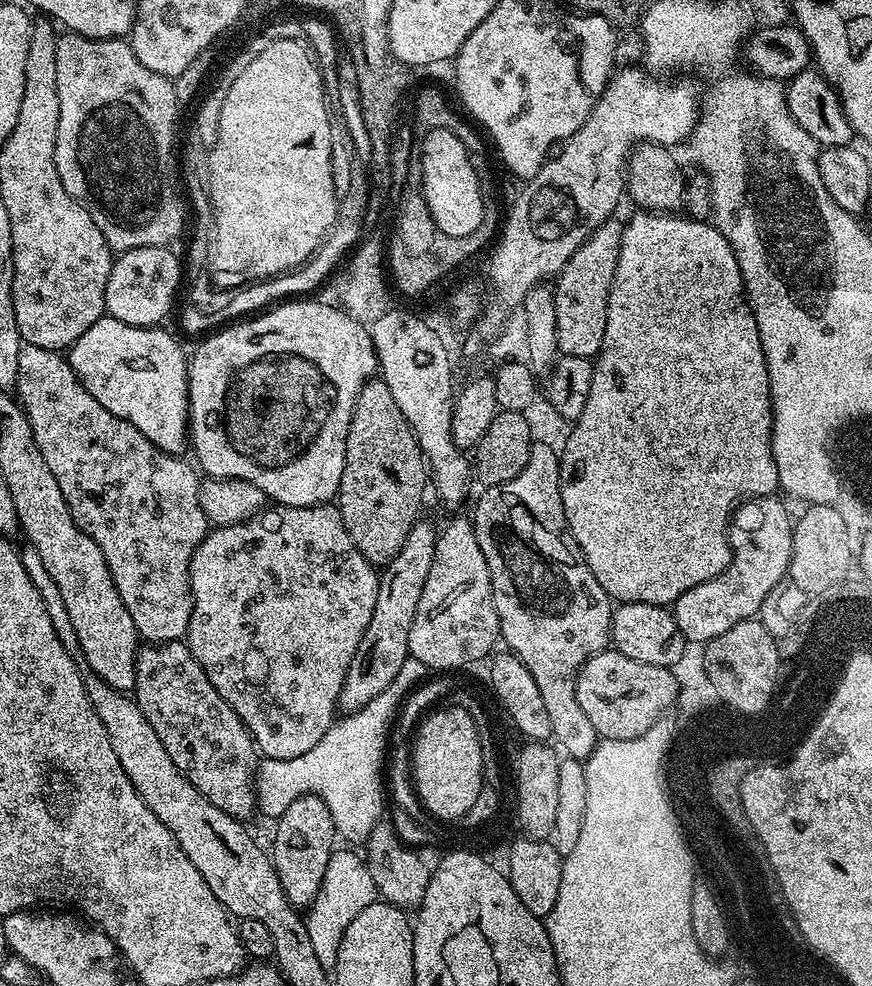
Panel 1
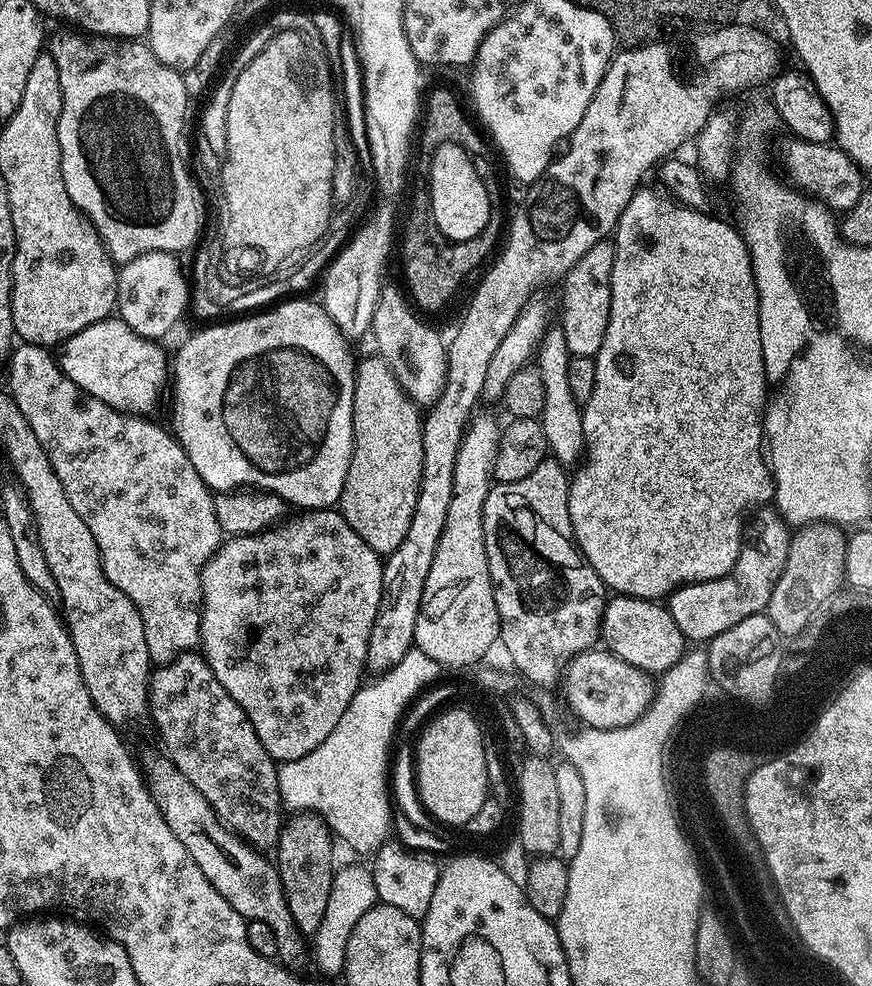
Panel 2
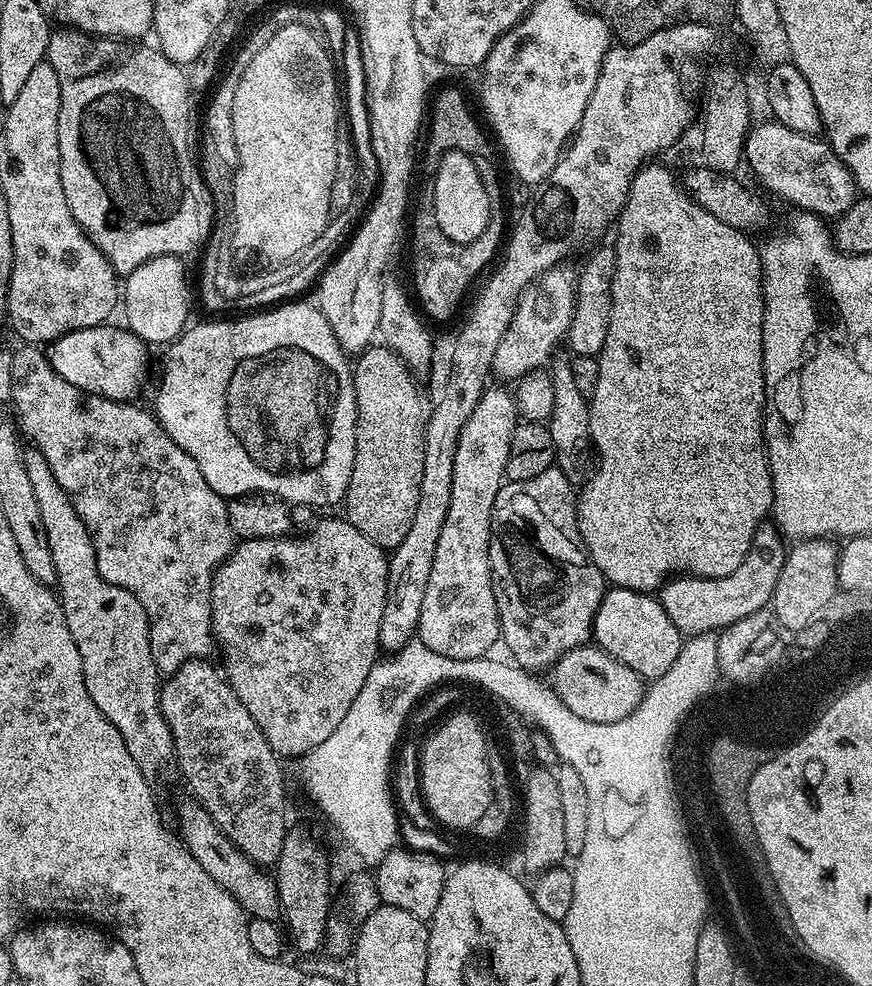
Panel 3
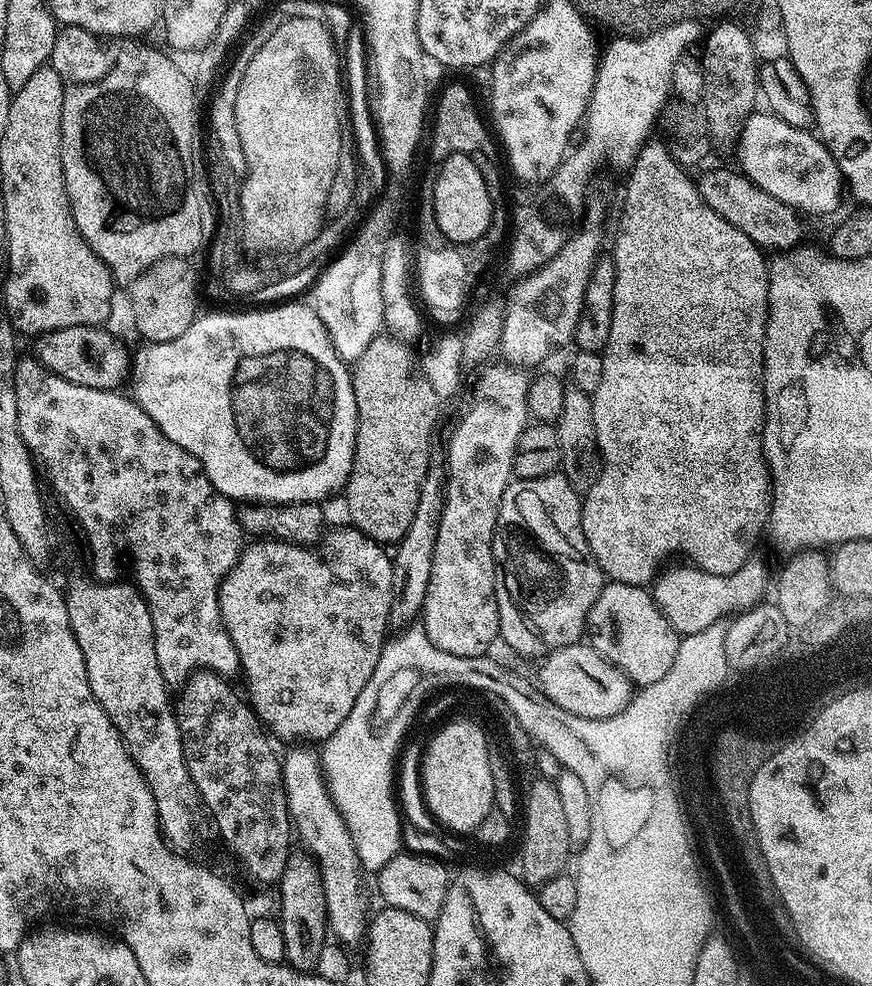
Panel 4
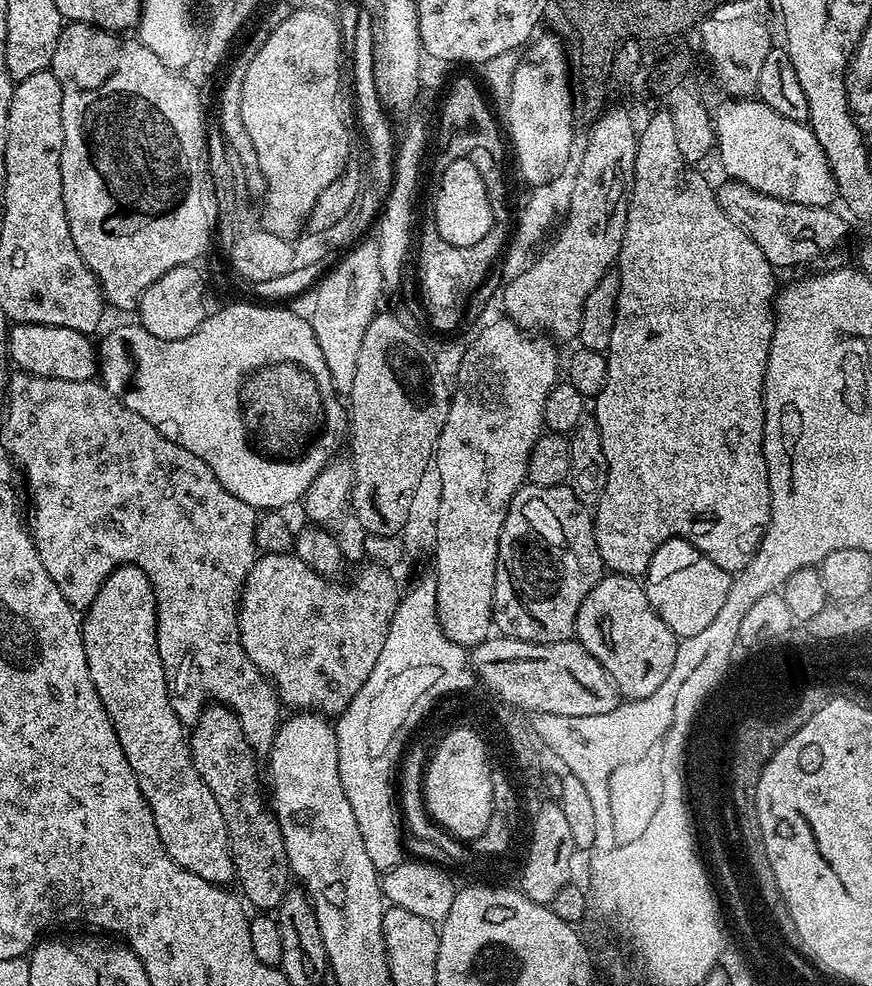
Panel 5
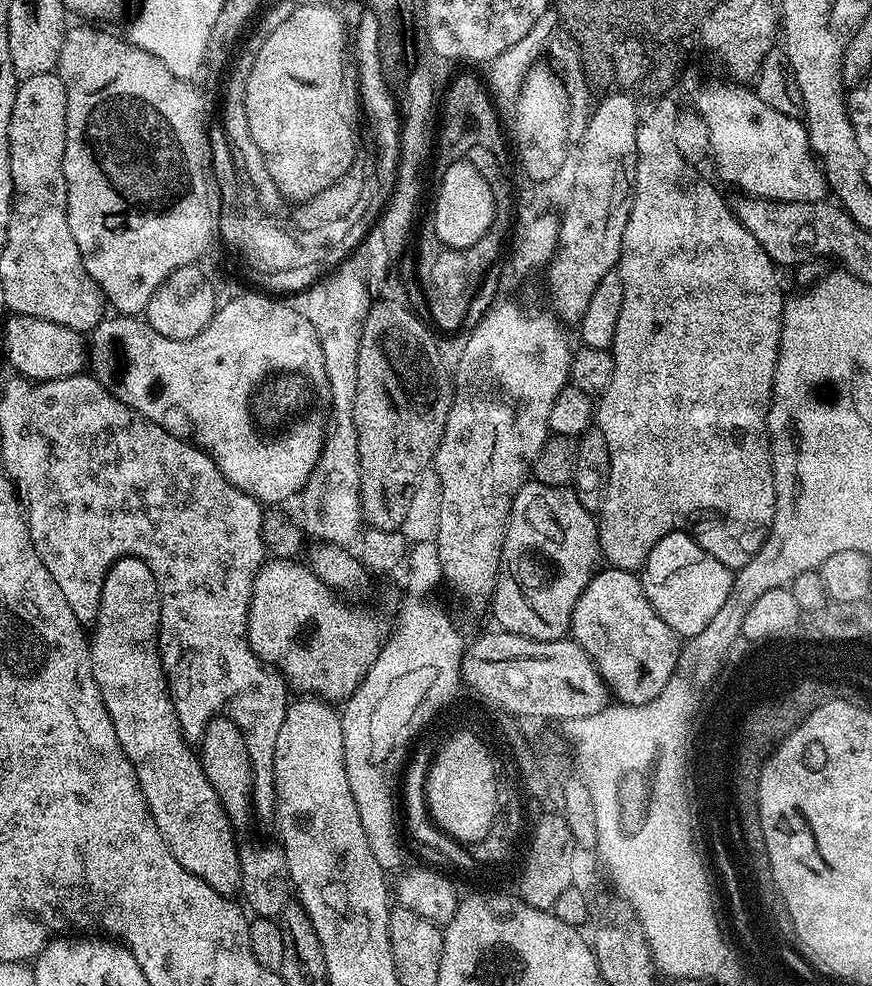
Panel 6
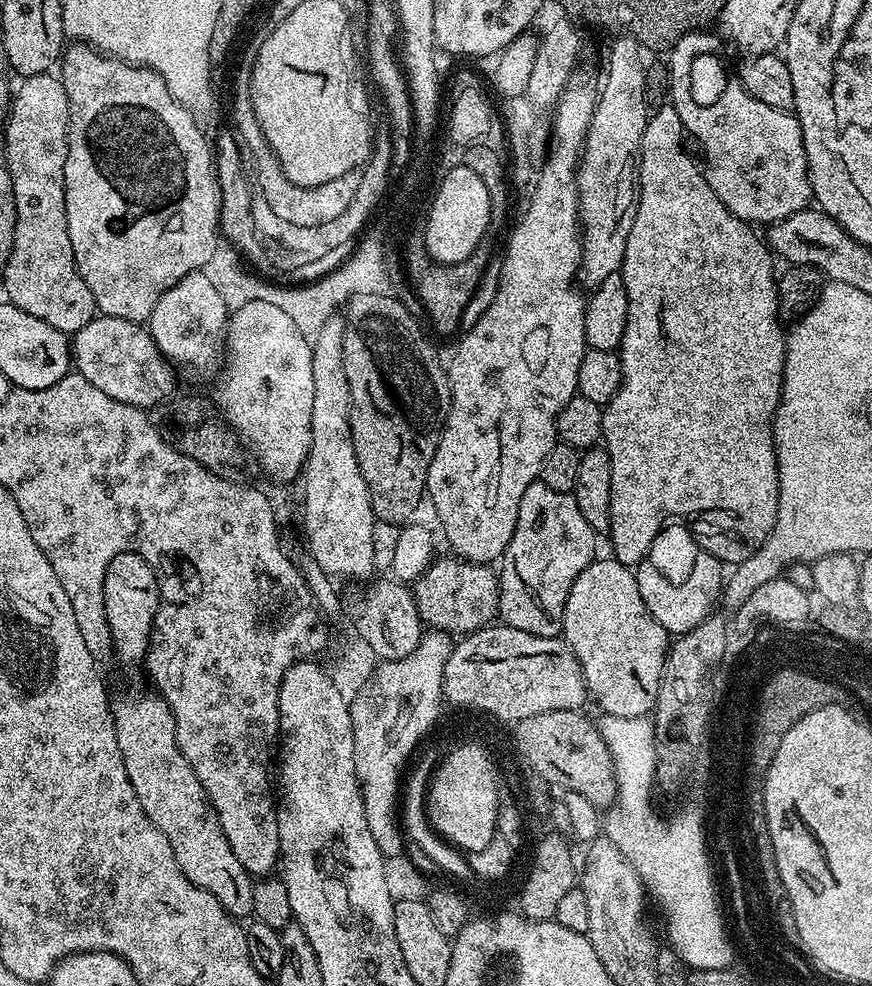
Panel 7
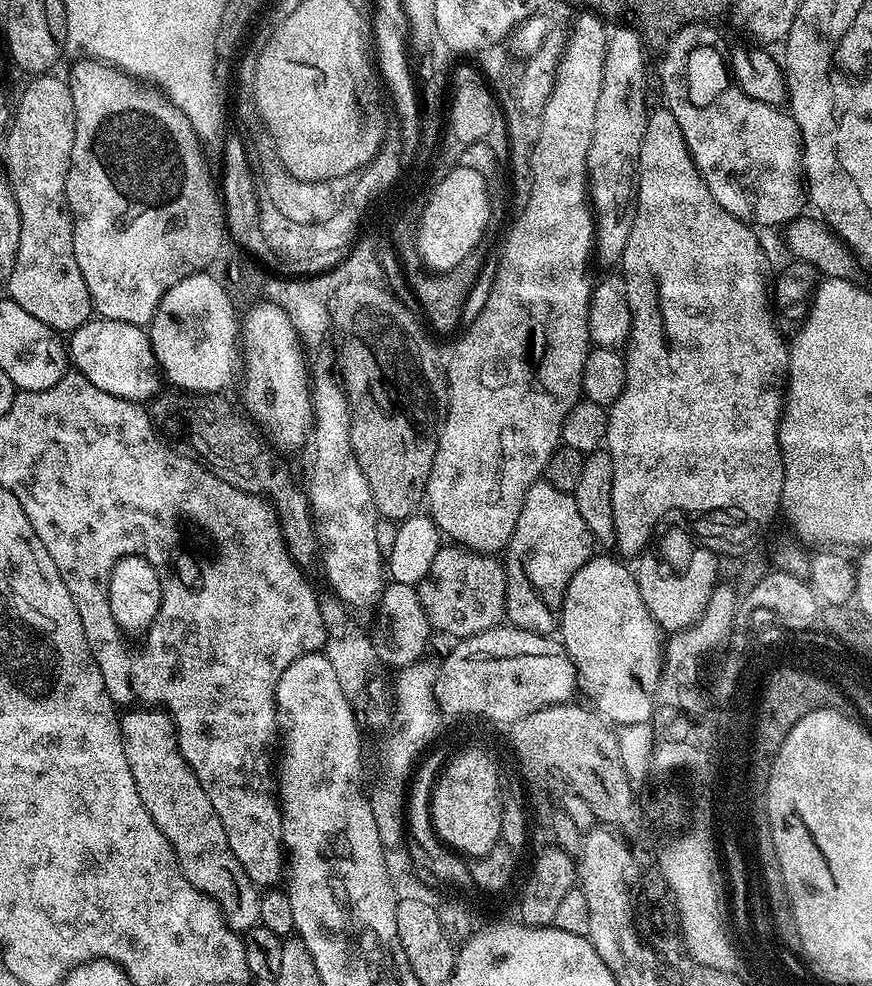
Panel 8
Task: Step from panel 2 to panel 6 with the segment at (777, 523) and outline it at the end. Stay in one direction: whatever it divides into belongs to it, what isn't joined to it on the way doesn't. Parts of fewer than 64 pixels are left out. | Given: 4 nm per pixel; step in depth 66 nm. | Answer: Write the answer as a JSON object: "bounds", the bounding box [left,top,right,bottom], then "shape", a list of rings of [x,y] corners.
{"bounds":[640,531,733,638],"shape":[[[683,531],[669,532],[666,539],[659,540],[650,550],[642,571],[640,585],[644,587],[650,606],[681,638],[702,634],[707,624],[722,610],[722,605],[732,589],[733,569],[727,568],[718,558],[709,554],[707,547],[684,540]]]}

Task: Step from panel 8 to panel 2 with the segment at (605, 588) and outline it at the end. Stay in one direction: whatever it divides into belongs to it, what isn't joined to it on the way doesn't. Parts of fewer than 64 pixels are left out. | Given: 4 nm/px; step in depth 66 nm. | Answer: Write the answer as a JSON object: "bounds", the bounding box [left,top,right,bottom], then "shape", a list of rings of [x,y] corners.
{"bounds":[600,595,686,674],"shape":[[[613,595],[604,605],[600,635],[612,655],[649,674],[669,672],[686,655],[686,641],[682,630],[678,630],[678,622],[674,622],[663,603],[654,600]]]}

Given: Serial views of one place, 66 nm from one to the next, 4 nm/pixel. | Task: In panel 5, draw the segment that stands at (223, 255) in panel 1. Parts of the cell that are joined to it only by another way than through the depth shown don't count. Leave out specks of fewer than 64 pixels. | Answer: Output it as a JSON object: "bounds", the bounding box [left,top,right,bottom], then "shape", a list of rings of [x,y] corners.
{"bounds":[242,12,354,232],"shape":[[[301,12],[287,24],[281,25],[277,29],[276,36],[271,35],[258,54],[254,54],[254,62],[250,62],[247,67],[246,78],[242,78],[242,106],[244,107],[244,126],[246,134],[250,134],[250,142],[254,146],[254,152],[260,152],[260,164],[264,164],[264,172],[268,172],[268,184],[272,184],[272,204],[268,208],[268,225],[276,228],[276,232],[296,232],[296,227],[305,226],[314,208],[314,202],[318,202],[318,194],[338,178],[338,174],[344,172],[347,160],[353,153],[354,142],[352,142],[350,132],[341,127],[340,116],[336,113],[336,59],[342,56],[342,45],[337,41],[336,30],[330,20],[325,20],[320,13]]]}

